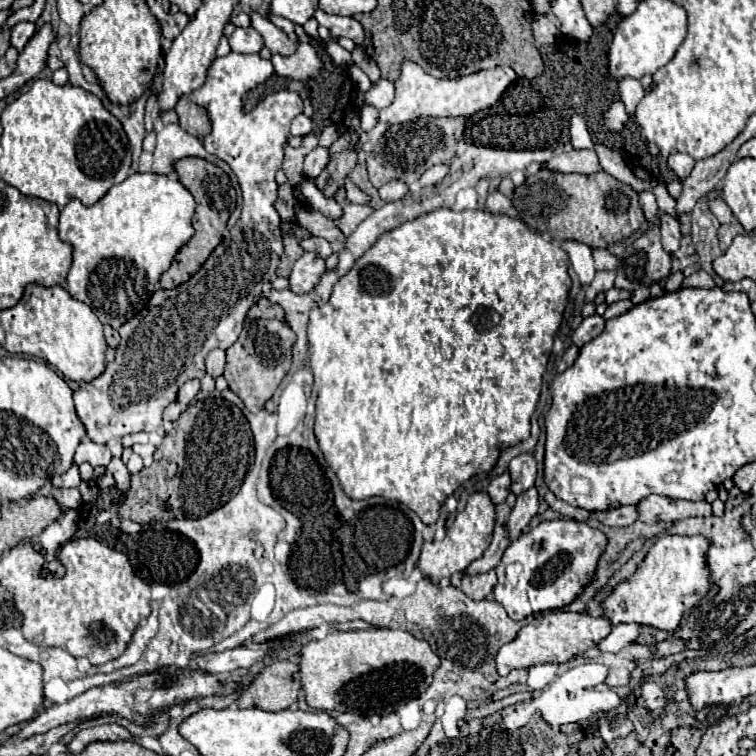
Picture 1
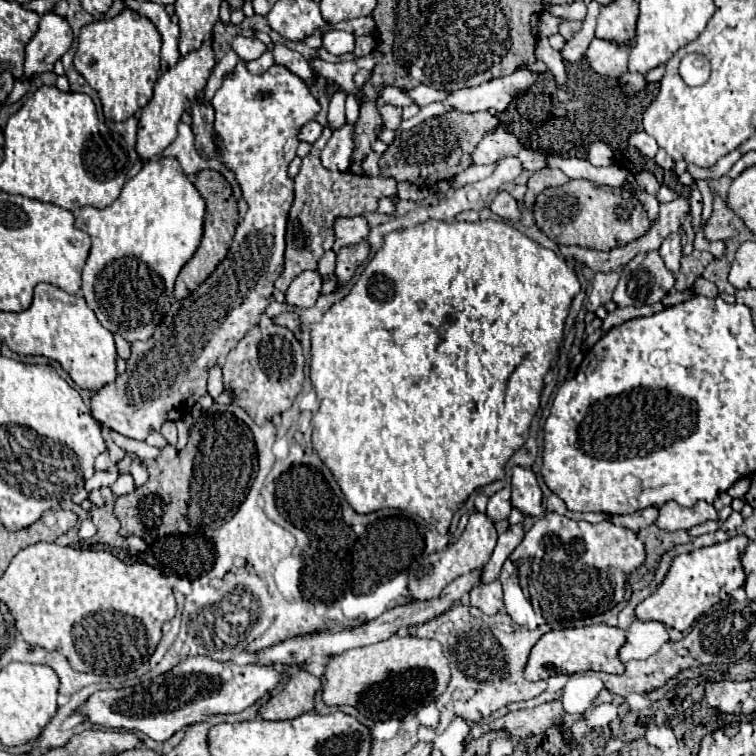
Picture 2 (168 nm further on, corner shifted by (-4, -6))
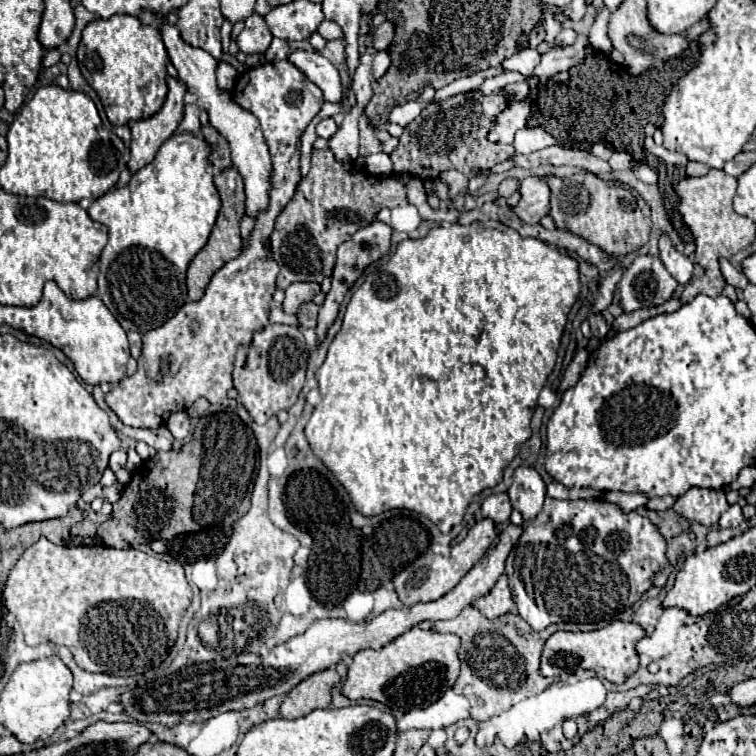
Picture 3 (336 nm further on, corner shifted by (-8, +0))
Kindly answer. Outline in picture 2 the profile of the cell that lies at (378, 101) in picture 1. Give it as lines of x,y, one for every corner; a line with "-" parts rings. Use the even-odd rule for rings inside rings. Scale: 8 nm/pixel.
384,102
384,104
378,104
378,112
380,112
382,122
384,122
384,126
388,130
396,130
398,128
398,124
402,120
402,108
400,106

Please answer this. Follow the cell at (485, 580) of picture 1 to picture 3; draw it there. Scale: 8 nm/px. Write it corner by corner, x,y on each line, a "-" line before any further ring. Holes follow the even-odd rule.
502,574
502,576
498,578
496,586
490,590
490,594
478,598
478,600
474,602
474,606
476,606
476,608
482,612
482,616
486,616
488,620
512,612
512,610
516,608
516,604
514,604
514,600
512,600
506,574

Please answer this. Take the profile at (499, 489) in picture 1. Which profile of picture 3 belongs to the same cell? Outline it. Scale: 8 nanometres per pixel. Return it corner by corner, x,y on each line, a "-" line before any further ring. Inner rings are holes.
490,494
482,502
482,518
490,518
494,524
502,524
510,518
512,504
508,500
508,494

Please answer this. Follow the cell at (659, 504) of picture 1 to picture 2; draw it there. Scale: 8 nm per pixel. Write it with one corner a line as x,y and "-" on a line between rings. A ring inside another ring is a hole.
702,500
696,502
692,508
678,506
676,502
666,502
664,506
658,508
658,518
654,524
660,530
674,532
674,530
690,530
692,526
698,526
702,522
716,520
716,518
718,518
718,512
714,510
714,506

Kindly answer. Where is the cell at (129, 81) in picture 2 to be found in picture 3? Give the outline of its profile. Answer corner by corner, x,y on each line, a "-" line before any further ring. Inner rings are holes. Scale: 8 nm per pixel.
114,14
108,20
90,22
78,46
82,76
96,90
112,126
150,118
162,108
168,92
166,60
166,48
158,30
130,14

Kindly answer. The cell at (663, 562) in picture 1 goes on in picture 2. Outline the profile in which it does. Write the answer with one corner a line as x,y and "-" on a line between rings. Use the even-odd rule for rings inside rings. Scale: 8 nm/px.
734,536
714,546
702,546
694,552
678,554
672,560
668,574
662,580
662,584
656,588
656,592
636,606
634,610
636,618
642,622
656,620
676,630
688,630
700,614
708,612
720,600
730,598
730,592
744,584
746,576
740,564
740,552
744,550
746,544
748,538

